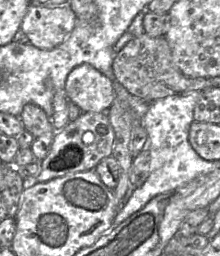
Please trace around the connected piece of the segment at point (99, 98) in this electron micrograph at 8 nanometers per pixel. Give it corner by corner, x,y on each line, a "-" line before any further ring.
87,63
69,73
65,91
68,99
84,112
107,112
116,97
113,82

